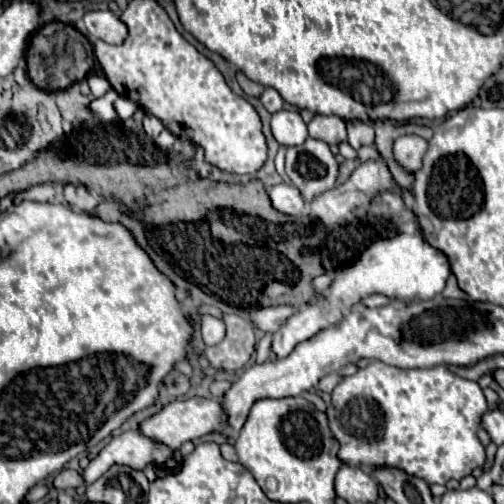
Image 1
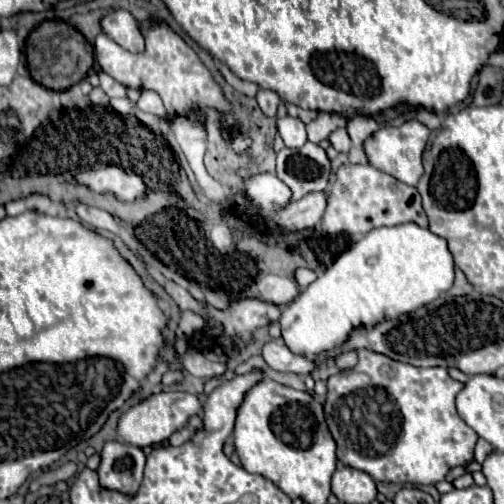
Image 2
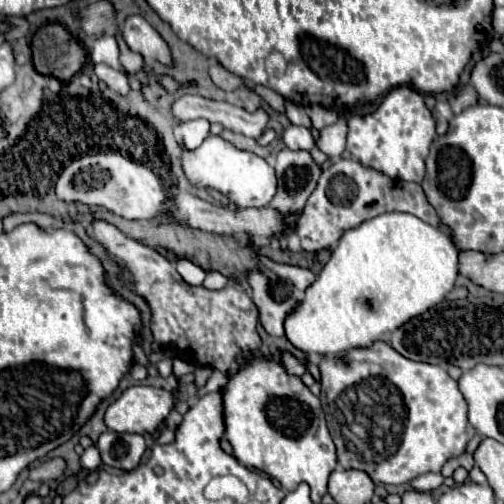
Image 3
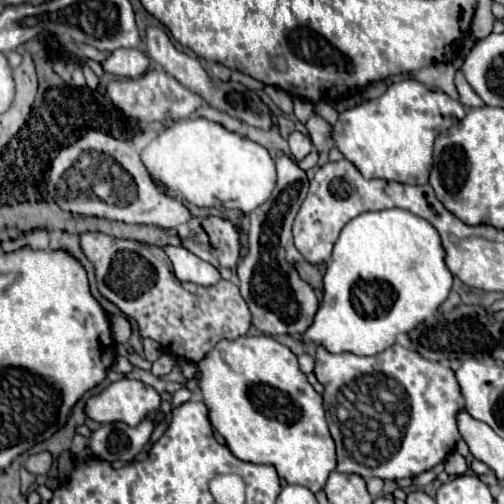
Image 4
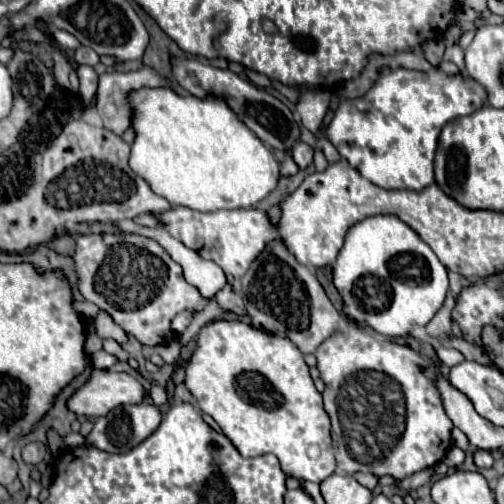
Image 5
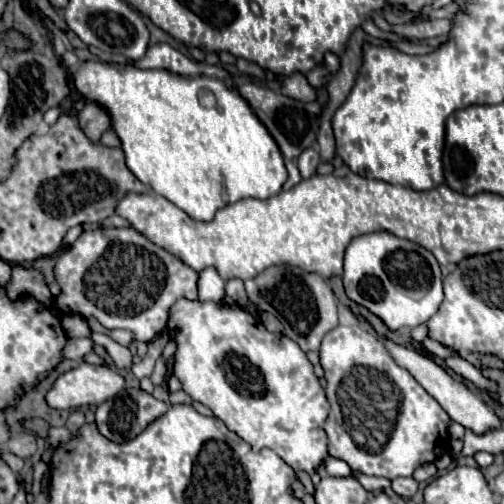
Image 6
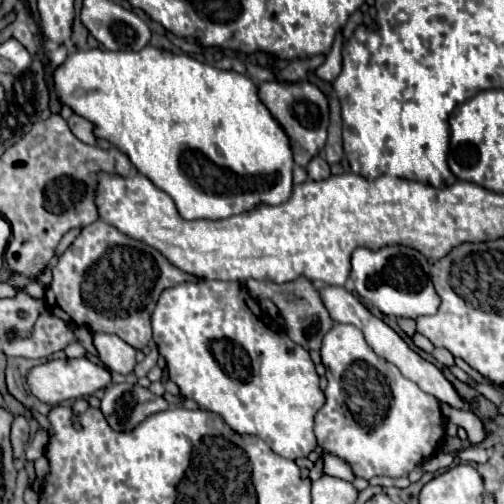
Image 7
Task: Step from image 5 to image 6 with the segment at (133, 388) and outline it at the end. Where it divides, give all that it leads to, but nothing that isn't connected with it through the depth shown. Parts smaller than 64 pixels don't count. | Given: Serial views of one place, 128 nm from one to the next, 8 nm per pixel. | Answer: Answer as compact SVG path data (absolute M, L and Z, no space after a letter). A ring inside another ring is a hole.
M82 362L54 380L50 392L46 394L46 404L60 410L88 408L116 396L122 388L124 378L108 366Z

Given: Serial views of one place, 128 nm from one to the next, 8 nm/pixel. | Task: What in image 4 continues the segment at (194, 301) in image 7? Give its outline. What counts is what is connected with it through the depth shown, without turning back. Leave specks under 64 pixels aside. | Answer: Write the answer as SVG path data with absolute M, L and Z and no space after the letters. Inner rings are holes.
M264 334L262 336L238 336L236 340L220 340L212 348L212 352L208 352L208 356L204 356L204 360L200 360L196 366L198 366L198 388L200 388L202 400L204 400L206 408L208 408L210 424L224 436L226 446L232 450L232 454L236 458L246 460L246 462L254 462L254 464L272 464L278 470L278 476L282 480L286 480L288 484L300 484L300 486L310 488L312 492L318 492L318 490L324 488L328 474L336 468L334 440L332 440L330 430L328 430L328 424L326 424L326 412L324 412L324 406L322 406L322 396L312 388L312 384L308 382L306 374L298 366L296 354L292 354L292 350L288 346L276 342L272 336L264 336Z

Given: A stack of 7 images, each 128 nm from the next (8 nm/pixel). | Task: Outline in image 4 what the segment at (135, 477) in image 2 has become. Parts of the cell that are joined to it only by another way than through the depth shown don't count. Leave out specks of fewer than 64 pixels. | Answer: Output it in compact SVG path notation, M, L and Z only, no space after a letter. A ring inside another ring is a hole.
M144 418L138 426L128 426L124 422L100 424L88 438L88 448L94 456L108 462L130 462L148 444L154 430L154 422Z

